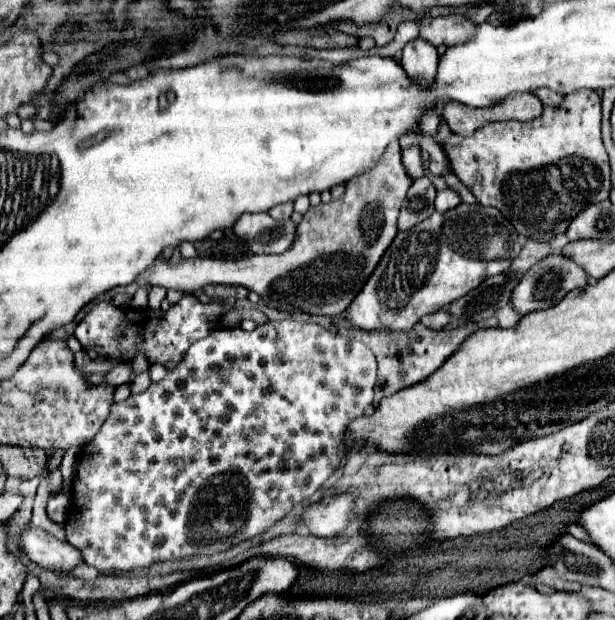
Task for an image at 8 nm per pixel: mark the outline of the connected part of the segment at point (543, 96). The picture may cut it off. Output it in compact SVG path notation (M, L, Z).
M538 89L536 93L534 93L544 105L548 105L548 107L556 107L556 105L560 105L560 101L564 101L564 95L560 95L560 93L556 93L556 91L552 91L552 89Z

